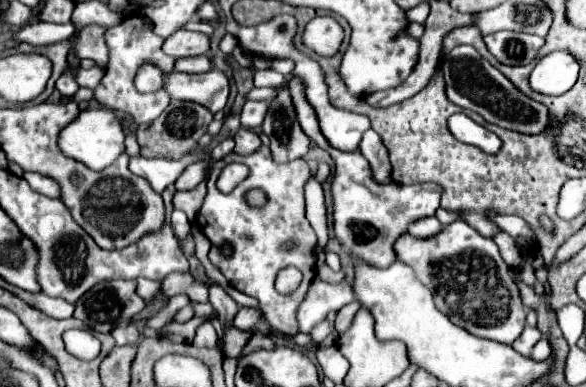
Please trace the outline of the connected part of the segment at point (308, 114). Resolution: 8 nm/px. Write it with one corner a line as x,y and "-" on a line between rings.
295,78
289,84
289,92
293,98
293,106
297,110
297,120
303,132
319,146
319,148
329,148
329,154
335,162
335,174
331,180
331,196
333,196
333,232
335,238
351,252
353,260
361,260
369,266
391,266
395,262
393,254
393,242
397,240
399,234
407,230
407,224
433,216
435,210
439,208
439,198
441,198
441,186
437,184
413,184
413,186
403,186
397,182
391,184
379,184
371,176
369,162
365,156
361,156
359,150
353,152
343,152
333,148
325,136
319,130
319,122
315,116
315,110
309,106
305,94
303,94
303,84

